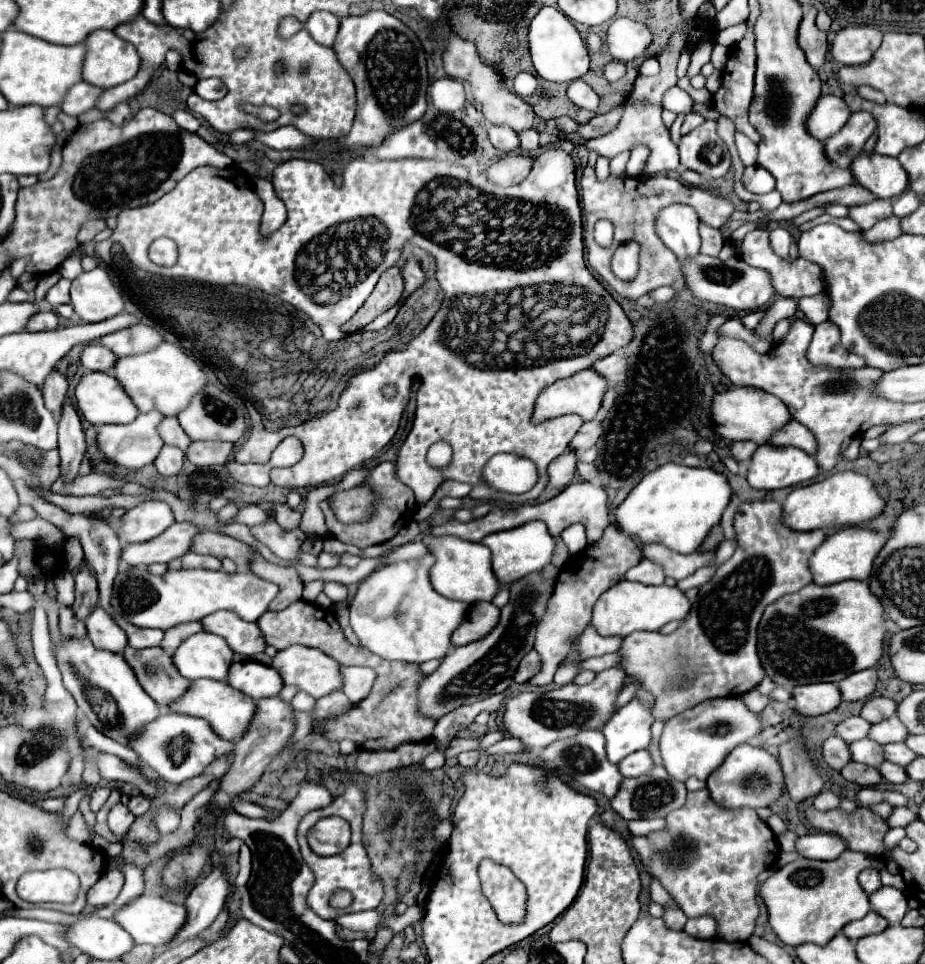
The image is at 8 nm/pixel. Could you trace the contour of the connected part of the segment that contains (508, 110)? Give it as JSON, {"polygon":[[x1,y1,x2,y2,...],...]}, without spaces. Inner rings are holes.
{"polygon":[[454,33,450,35,448,47,444,51,444,69,446,69,446,73,450,77,466,79,468,83,472,83,474,99,478,99,482,103,482,107,484,107,482,113,488,119,488,123,492,123,492,125,508,125,516,133,534,127,534,111,532,111,532,107,528,103,524,103,516,93,510,93,510,91,504,89,504,79,498,73,498,69,482,63,480,57,478,57,478,51,474,49,474,45,470,41,464,41]]}

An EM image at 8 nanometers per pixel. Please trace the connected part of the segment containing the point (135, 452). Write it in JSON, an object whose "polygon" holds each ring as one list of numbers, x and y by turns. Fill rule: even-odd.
{"polygon":[[140,413,136,421,128,425,102,425,98,429,98,449,106,459,128,469,140,469,144,465,150,465,164,447,164,441,158,433,158,425,162,419,164,419,162,413]]}

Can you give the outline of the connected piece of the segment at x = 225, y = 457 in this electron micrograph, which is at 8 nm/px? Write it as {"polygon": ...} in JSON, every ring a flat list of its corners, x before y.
{"polygon":[[194,441,192,449,188,449,186,459,194,465,210,467,210,465,226,465,232,459,232,443,218,443,218,441]]}

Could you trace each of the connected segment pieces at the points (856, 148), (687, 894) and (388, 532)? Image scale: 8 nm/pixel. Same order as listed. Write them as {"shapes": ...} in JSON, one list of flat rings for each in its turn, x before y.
{"shapes":[[[852,113,848,123,824,141,826,157,840,169,848,169,850,163,862,153,864,143,872,135,872,115]],[[708,791,688,793,682,809,668,813,666,827,644,837,632,835,632,845,640,855,644,869,662,883,688,917,710,915,718,921,718,935,724,941,746,941,754,933,758,919,758,875,776,863,778,843,770,829,760,829,760,817,754,809,720,809,710,801]],[[382,462,380,465,374,467,374,471,370,473,366,485,374,487,380,495,380,503,376,505,372,517,364,523,364,525,342,525,340,521,336,521,336,515,332,513,332,507,323,501,320,503,324,515,326,515,326,525,328,525,328,533,336,539,340,539,342,543,348,543,348,545,356,545,360,549,364,547,370,547,370,545,380,545,388,539,392,539,404,525,408,525,412,519,414,519,414,513,418,509,416,505,416,499,414,499,414,493,408,485,404,485,400,479,396,476,396,469,392,462]]]}

